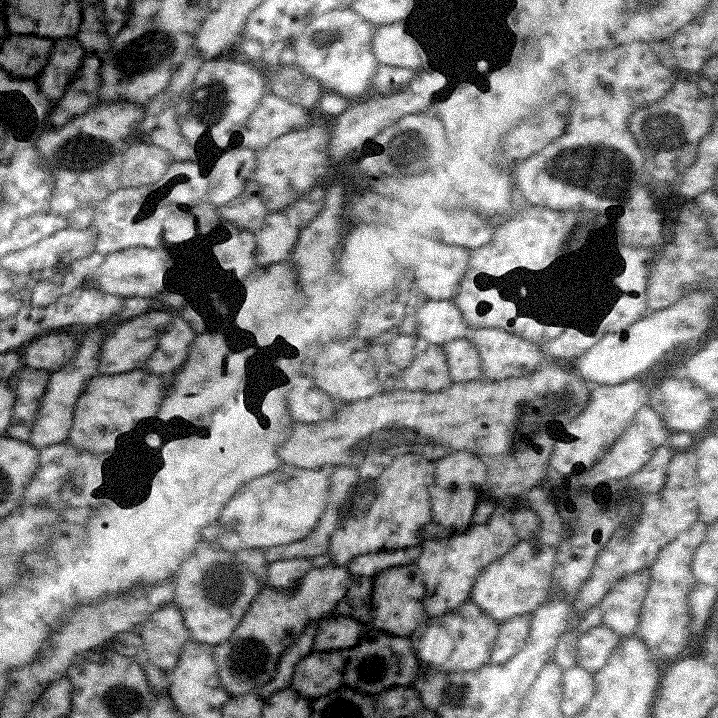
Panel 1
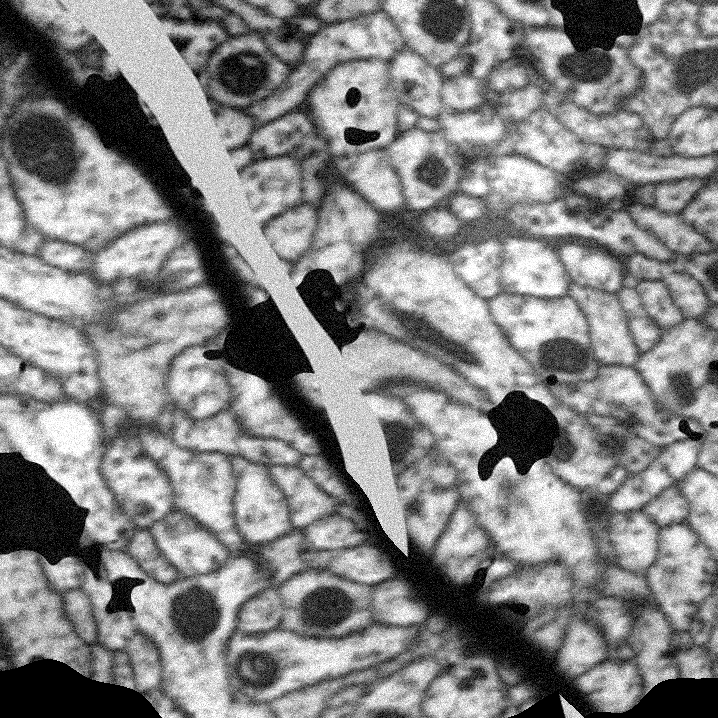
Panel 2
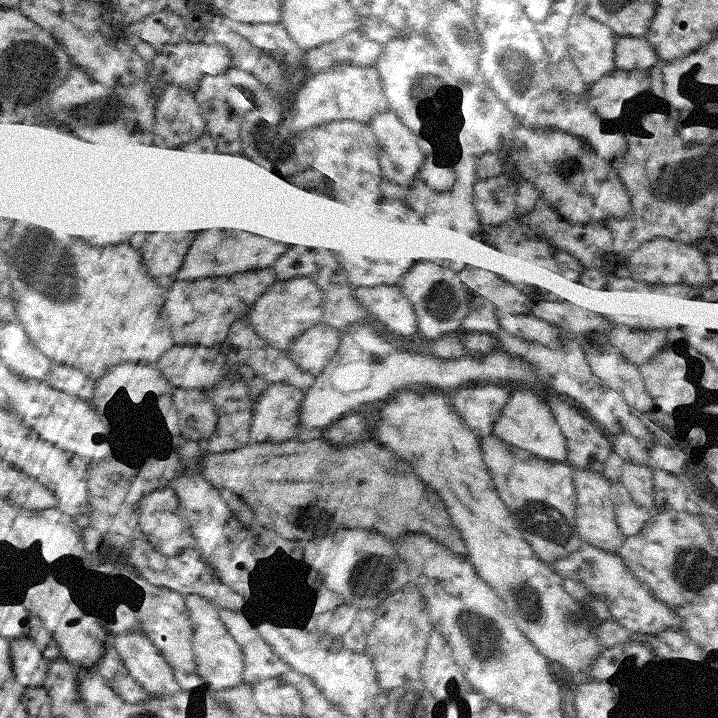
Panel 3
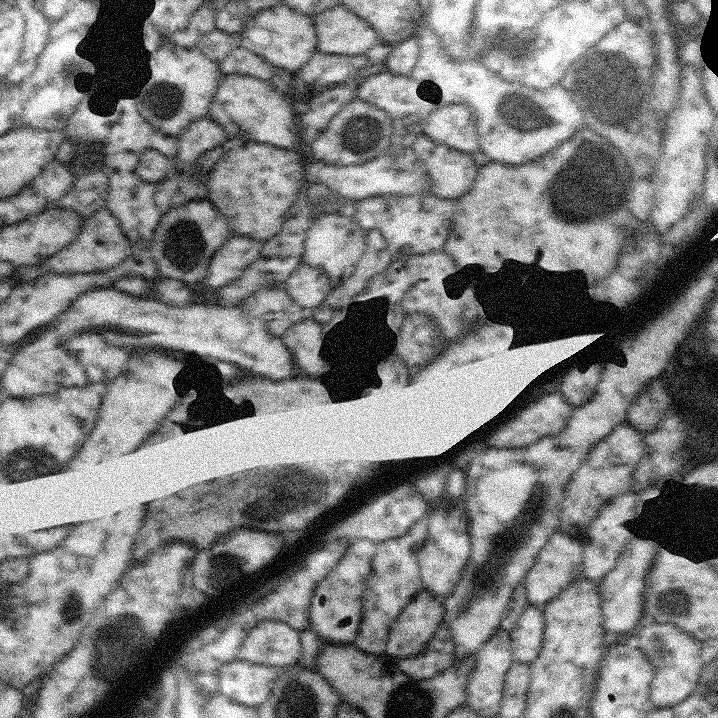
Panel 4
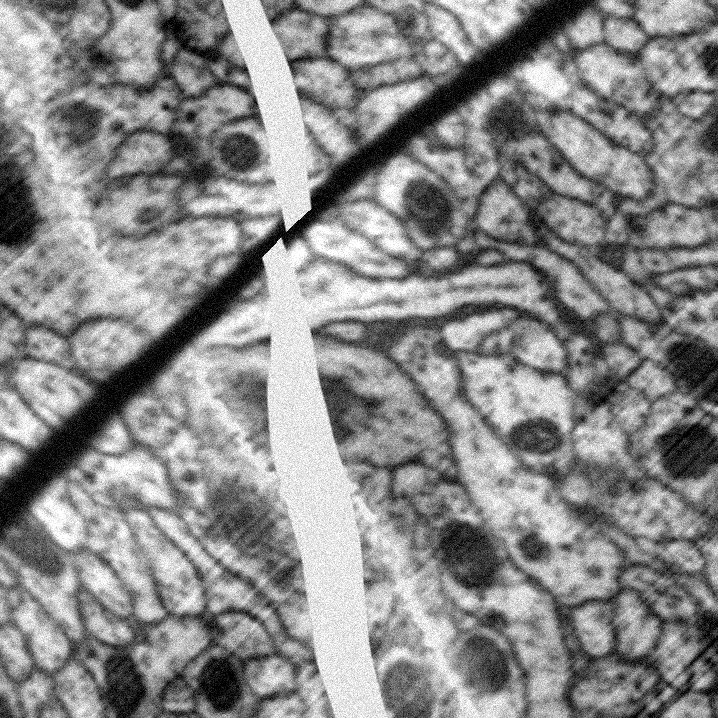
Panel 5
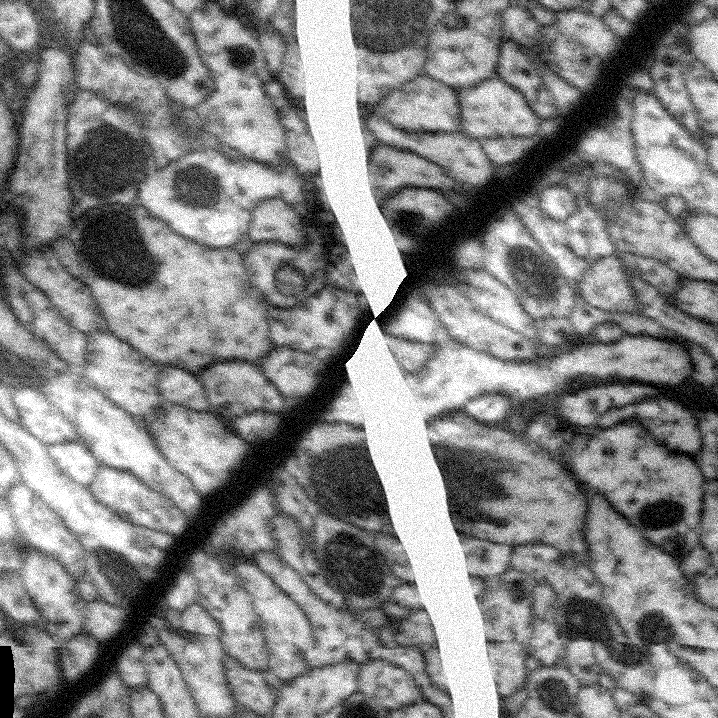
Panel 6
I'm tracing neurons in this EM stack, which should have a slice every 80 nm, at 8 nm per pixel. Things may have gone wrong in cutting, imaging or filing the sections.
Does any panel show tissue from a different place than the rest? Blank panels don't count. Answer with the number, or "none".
none

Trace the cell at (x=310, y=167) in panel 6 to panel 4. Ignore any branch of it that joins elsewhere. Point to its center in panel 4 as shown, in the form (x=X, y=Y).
(x=402, y=59)

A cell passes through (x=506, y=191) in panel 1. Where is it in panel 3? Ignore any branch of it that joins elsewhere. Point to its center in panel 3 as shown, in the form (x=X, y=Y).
(x=166, y=249)

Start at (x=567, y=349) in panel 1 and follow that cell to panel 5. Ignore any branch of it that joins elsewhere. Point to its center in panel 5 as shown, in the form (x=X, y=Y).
(x=44, y=343)

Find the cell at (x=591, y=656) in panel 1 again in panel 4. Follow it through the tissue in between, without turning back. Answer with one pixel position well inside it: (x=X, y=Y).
(x=525, y=638)

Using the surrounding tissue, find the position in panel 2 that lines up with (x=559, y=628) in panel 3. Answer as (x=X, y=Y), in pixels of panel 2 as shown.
(x=594, y=461)

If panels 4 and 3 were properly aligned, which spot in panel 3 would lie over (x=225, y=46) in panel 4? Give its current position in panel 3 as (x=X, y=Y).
(x=373, y=27)

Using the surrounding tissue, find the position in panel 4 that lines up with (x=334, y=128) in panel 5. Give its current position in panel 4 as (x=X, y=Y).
(x=306, y=118)

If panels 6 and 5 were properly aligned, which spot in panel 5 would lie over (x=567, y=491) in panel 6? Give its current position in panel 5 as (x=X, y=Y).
(x=443, y=414)

